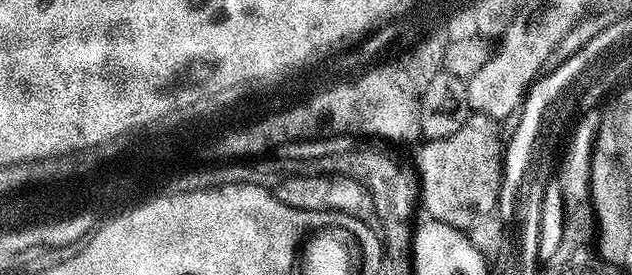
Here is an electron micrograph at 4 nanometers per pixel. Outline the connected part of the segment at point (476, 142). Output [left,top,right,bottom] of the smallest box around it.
[418,113,502,229]

